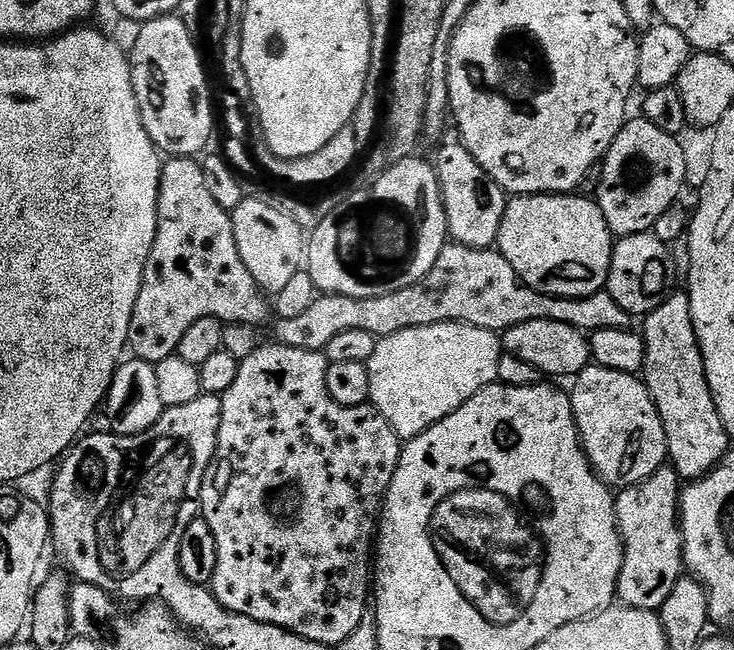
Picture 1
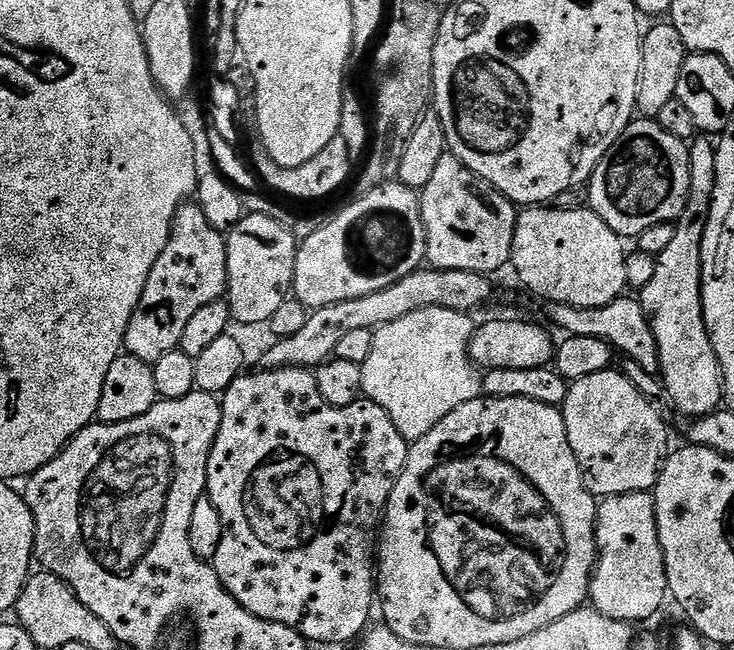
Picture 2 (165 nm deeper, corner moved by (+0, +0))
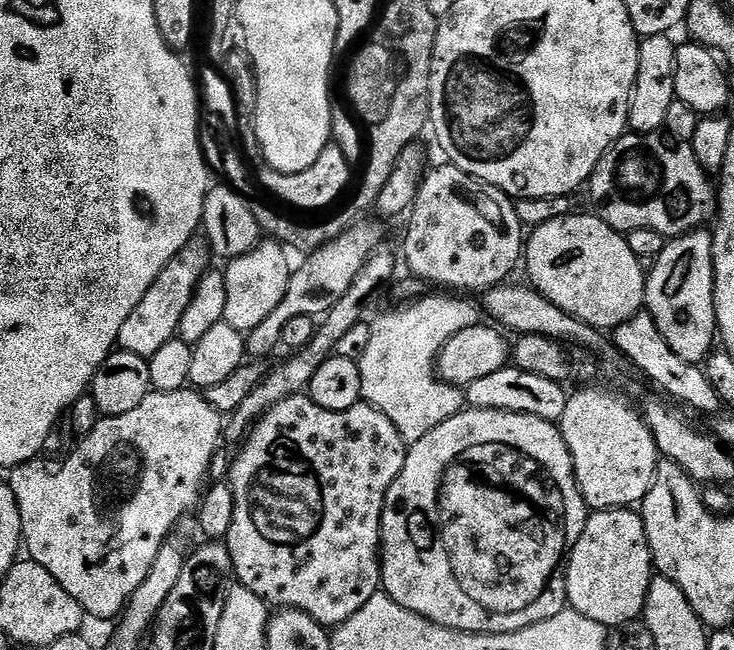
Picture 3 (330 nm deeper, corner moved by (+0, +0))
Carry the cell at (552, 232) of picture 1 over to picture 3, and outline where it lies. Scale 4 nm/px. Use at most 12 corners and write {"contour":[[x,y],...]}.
{"contour":[[599,215],[531,229],[531,287],[601,330],[645,307],[645,265]]}

